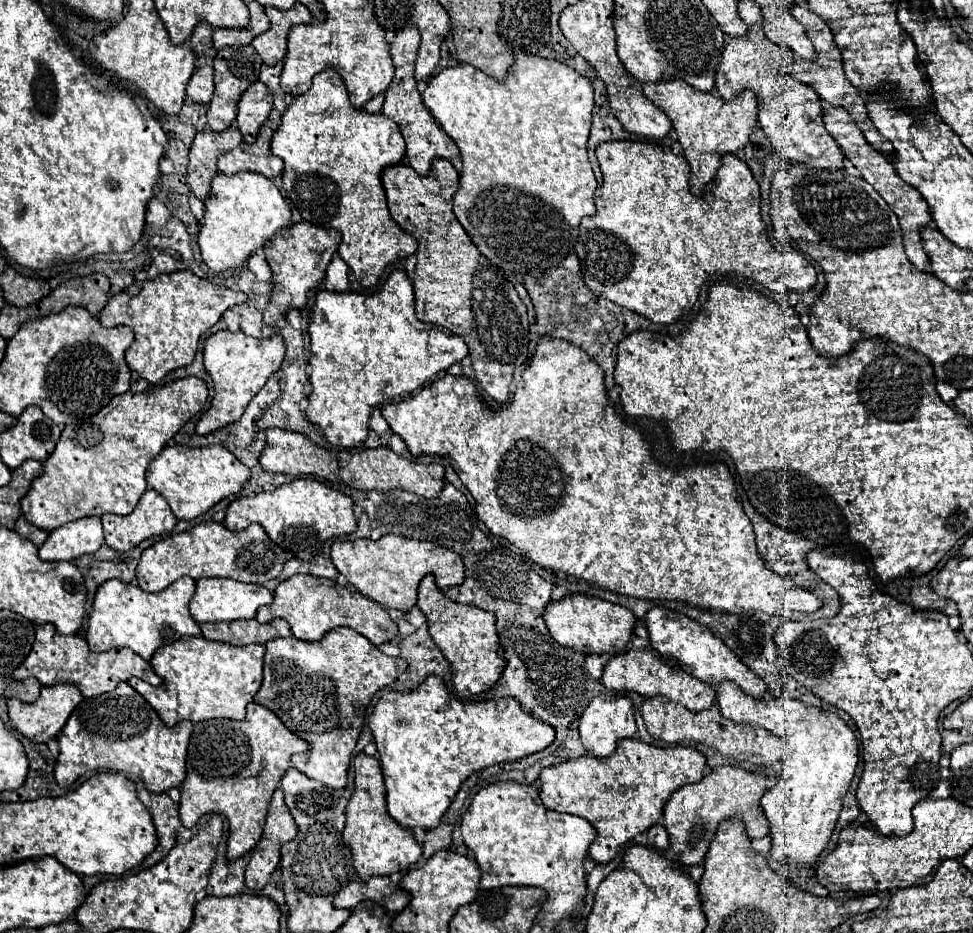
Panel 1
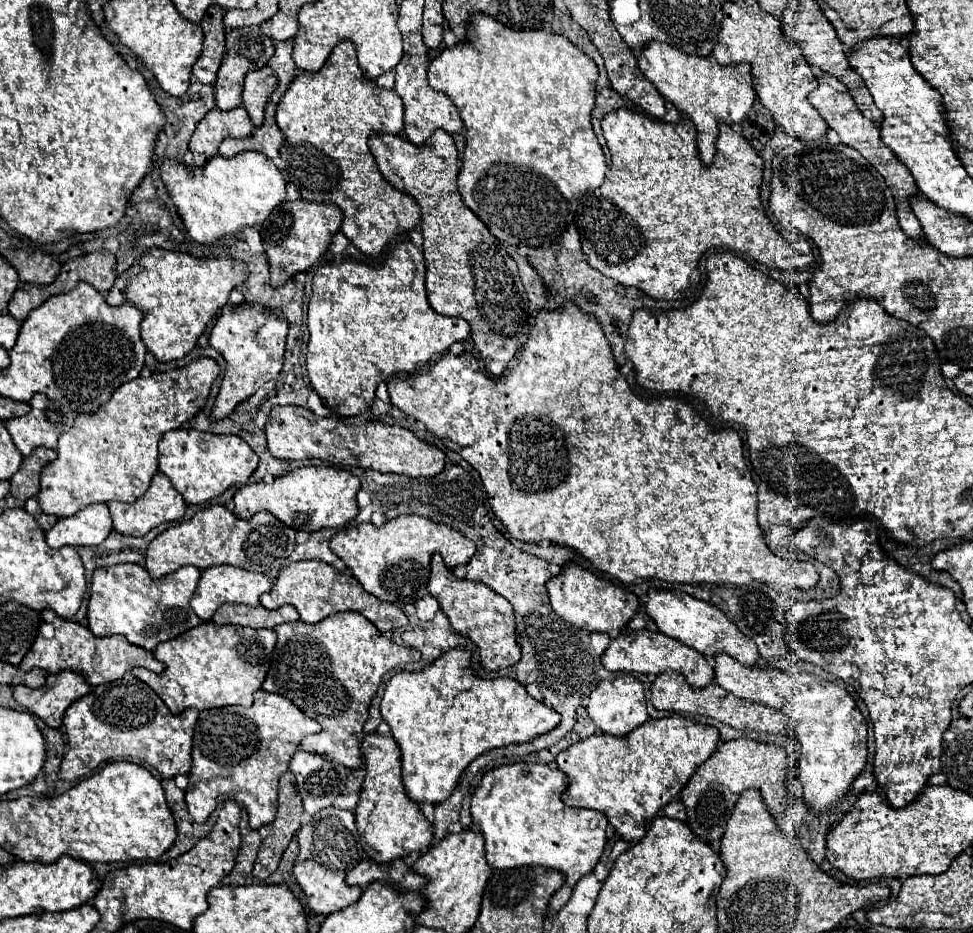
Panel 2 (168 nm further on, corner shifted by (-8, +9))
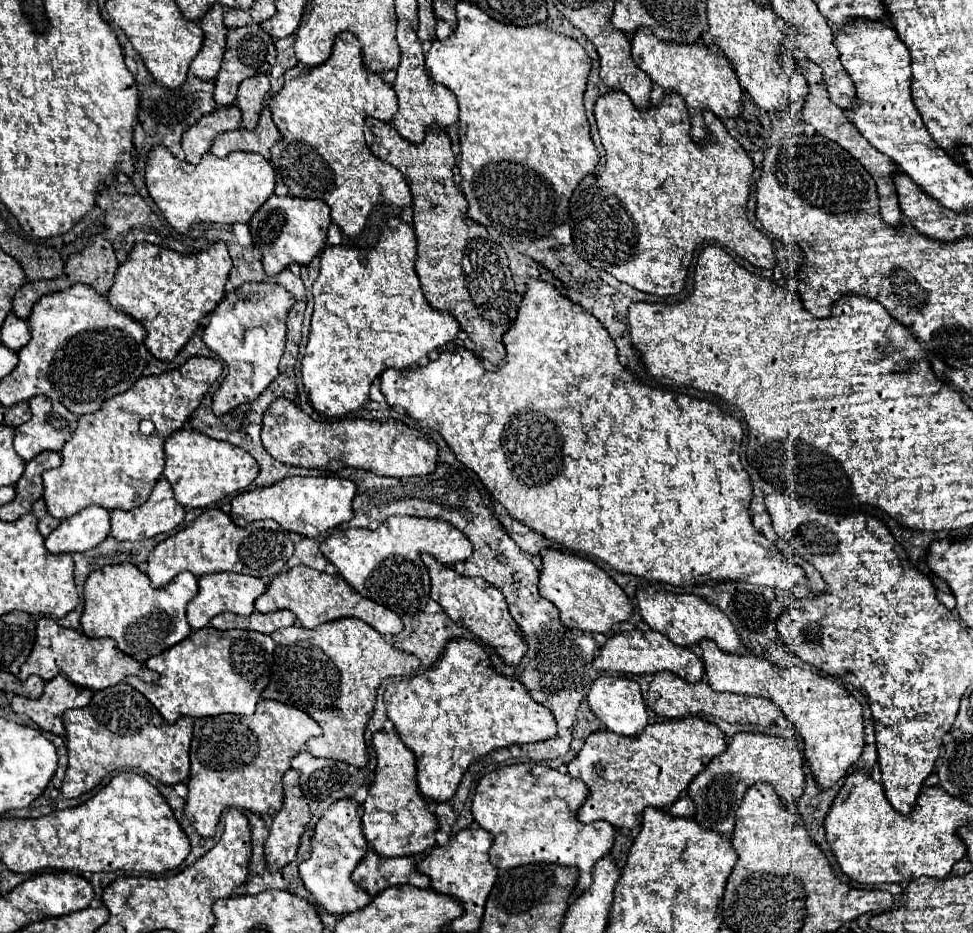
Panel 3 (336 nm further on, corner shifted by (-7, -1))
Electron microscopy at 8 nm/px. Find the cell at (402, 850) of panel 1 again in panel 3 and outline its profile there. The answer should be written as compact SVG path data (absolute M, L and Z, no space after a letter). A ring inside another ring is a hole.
M392 731L374 733L376 749L376 777L364 801L362 833L380 857L408 857L422 853L436 845L434 833L438 831L438 819L428 809L426 799L418 791L416 759L414 753L402 743L400 735Z

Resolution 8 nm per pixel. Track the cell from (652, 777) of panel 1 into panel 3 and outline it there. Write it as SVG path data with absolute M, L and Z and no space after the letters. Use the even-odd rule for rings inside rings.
M700 717L652 723L634 737L614 735L612 731L594 731L580 753L568 763L568 773L582 779L590 789L586 803L578 811L578 819L582 823L604 819L618 829L634 829L640 825L646 807L670 807L708 761L724 749L726 739L720 727Z

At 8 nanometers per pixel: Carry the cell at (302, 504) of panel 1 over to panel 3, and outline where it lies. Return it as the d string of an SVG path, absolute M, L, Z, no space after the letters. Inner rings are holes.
M288 477L266 489L242 491L232 499L230 517L236 525L246 527L258 519L274 519L286 531L316 537L354 517L352 499L356 485L342 477Z

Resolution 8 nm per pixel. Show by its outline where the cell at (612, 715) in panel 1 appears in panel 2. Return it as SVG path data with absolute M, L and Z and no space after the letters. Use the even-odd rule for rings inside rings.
M623 675L613 681L601 681L589 697L587 711L589 711L589 717L593 719L593 723L603 733L609 733L613 737L623 737L649 719L645 695L643 695L643 685L633 675Z

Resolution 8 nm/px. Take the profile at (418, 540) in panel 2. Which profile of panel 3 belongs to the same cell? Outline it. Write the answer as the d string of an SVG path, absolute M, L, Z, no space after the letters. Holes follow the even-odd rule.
M394 515L374 531L352 527L336 529L322 541L320 551L360 595L400 615L414 617L424 611L430 587L428 571L420 555L432 553L439 563L454 566L470 557L472 543L448 521Z

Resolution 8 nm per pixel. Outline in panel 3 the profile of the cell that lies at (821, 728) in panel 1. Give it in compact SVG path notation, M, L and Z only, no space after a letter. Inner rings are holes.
M702 639L700 647L706 679L714 691L766 697L786 713L806 743L804 757L810 763L810 771L816 777L818 787L832 787L860 759L864 749L862 705L844 687L844 683L802 667L776 669L766 657L758 657L754 653L726 653L710 639Z

